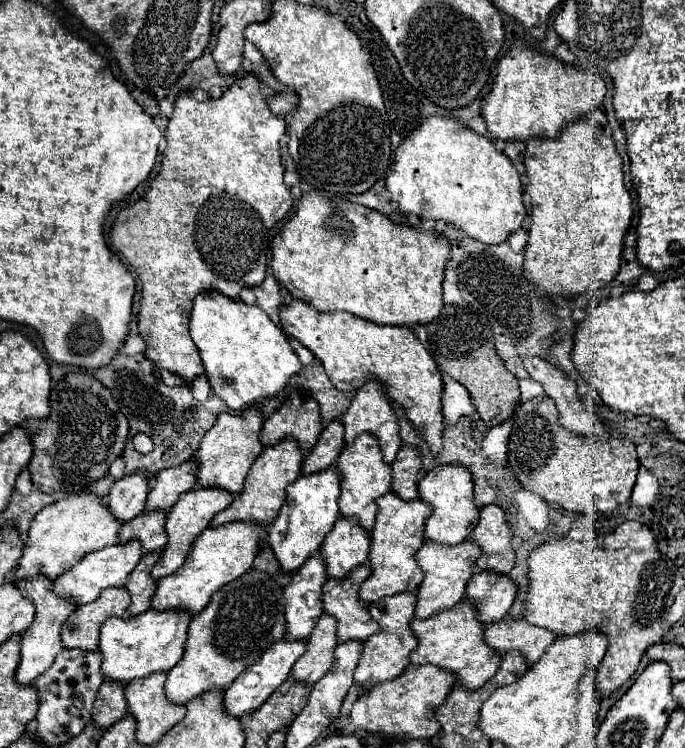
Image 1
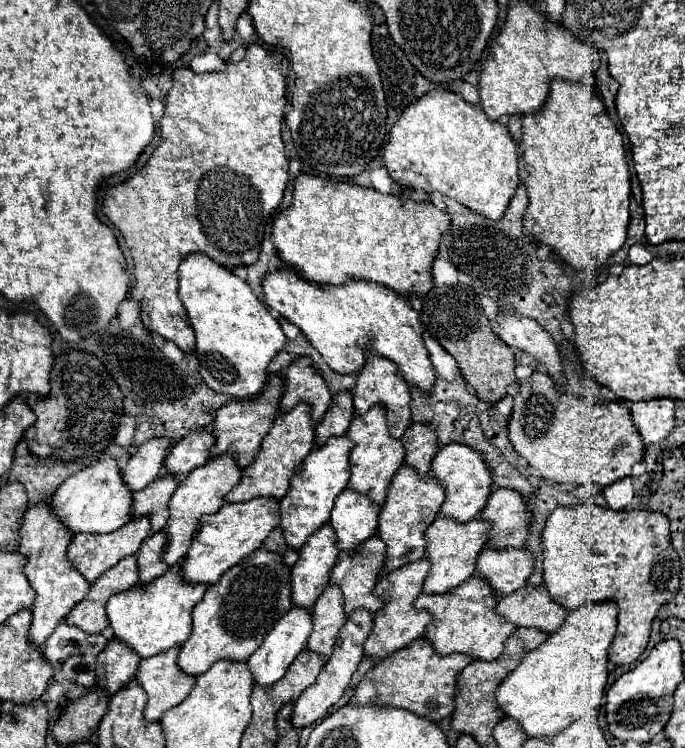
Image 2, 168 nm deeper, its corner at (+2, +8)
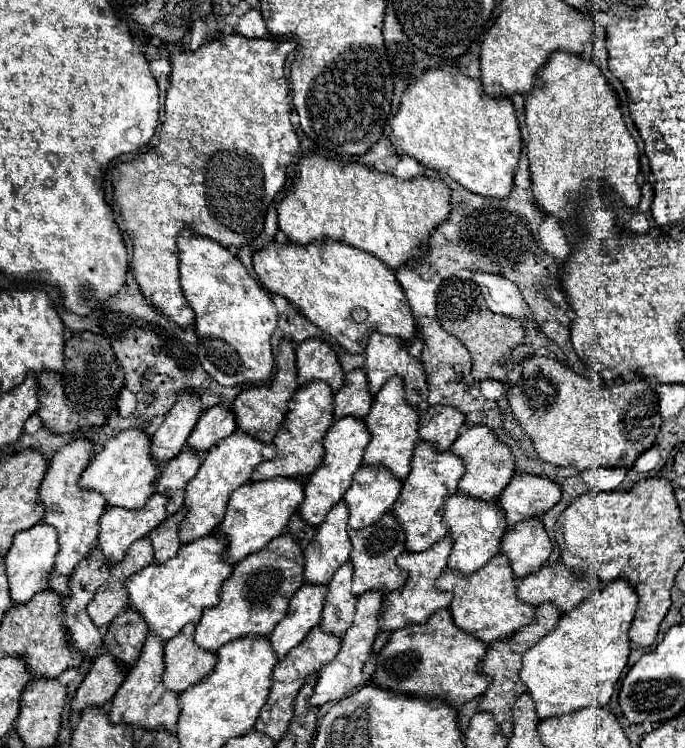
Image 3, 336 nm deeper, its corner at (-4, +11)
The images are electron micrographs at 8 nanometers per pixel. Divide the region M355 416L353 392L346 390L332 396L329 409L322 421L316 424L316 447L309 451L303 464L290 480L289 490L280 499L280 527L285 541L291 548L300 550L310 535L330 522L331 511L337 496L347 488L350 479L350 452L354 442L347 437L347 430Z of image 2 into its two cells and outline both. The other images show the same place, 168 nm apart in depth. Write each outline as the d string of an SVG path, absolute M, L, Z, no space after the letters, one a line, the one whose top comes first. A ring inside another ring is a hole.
M346 390L332 396L329 409L316 424L316 446L324 445L329 437L347 434L355 416L353 392Z
M347 434L329 437L324 445L316 446L309 451L305 457L303 464L299 466L295 475L290 480L289 490L285 497L280 499L280 527L282 527L285 541L291 548L300 550L301 546L307 542L310 535L323 527L325 523L330 522L331 511L334 507L334 501L337 496L347 488L350 479L350 452L353 450L354 442L350 442Z

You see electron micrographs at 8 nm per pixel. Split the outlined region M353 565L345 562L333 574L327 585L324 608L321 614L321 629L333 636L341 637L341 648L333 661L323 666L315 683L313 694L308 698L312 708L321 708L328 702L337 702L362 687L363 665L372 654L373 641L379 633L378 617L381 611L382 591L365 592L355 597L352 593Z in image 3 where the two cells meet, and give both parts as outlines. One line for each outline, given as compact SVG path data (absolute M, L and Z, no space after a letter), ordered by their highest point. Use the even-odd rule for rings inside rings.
M345 562L333 574L327 585L324 608L321 614L321 629L333 636L342 634L353 624L357 597L352 593L353 565Z
M382 591L365 592L365 594L357 597L356 614L353 624L342 634L341 648L333 661L323 666L315 683L313 694L308 698L308 703L312 708L321 708L323 704L328 702L337 702L362 687L362 671L363 665L368 661L372 654L373 641L379 633L378 617L381 611Z

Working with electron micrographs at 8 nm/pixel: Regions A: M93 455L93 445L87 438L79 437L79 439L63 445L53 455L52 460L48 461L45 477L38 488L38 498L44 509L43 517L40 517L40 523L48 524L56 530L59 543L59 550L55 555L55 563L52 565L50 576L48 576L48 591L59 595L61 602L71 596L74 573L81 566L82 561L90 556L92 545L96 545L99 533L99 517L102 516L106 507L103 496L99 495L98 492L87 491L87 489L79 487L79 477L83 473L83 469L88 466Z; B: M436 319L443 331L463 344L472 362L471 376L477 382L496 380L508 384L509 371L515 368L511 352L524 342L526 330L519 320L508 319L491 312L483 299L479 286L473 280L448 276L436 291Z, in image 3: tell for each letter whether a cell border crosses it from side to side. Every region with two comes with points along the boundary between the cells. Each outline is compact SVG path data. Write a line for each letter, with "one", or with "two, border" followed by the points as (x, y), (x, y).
A: one
B: one

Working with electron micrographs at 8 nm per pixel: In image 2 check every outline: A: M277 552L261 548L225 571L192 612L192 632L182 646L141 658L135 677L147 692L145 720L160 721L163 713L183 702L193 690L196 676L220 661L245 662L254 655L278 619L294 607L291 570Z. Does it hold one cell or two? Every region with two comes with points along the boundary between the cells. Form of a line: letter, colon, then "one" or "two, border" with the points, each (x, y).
A: two, border (181, 646), (177, 655), (177, 665), (194, 677)

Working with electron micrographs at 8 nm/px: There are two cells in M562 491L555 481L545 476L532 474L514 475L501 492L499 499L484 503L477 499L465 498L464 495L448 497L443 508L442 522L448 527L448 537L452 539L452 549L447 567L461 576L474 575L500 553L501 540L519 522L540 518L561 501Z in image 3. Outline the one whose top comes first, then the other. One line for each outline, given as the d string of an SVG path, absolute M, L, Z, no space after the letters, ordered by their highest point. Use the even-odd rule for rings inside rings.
M525 473L514 475L496 502L503 509L506 531L509 531L515 528L519 522L528 521L535 517L541 519L545 513L552 510L561 501L561 496L560 486L552 479L549 479L549 477Z
M464 495L448 497L443 508L442 522L448 527L448 537L452 539L452 549L447 567L461 576L474 575L500 553L501 540L506 532L506 520L503 509L496 501L484 503L477 499L465 498Z

